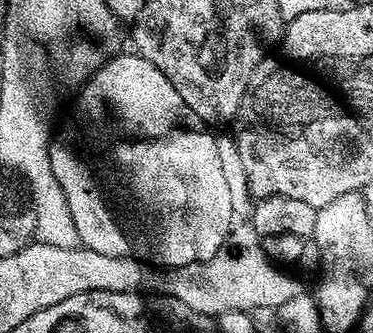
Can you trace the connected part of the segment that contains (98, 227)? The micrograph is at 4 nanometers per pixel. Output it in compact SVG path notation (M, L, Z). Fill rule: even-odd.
M135 52L117 53L108 59L103 66L100 66L87 82L79 87L80 99L76 102L76 115L72 118L72 123L64 131L57 133L52 139L50 152L50 168L54 168L54 180L62 184L62 192L66 196L66 204L70 204L70 217L74 219L74 228L78 228L80 246L85 250L102 252L102 256L120 256L122 258L137 258L149 264L155 264L160 268L171 268L182 264L194 264L206 260L209 254L218 252L226 240L226 236L232 233L234 225L234 215L230 208L230 196L228 194L226 179L220 167L218 157L217 135L211 134L211 129L206 128L206 124L178 96L178 91L150 60L146 60L142 55Z

